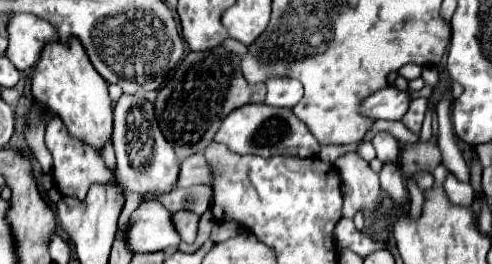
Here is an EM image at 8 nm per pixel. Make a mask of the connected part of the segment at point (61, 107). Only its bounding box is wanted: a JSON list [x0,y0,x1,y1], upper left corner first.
[32,38,112,152]

